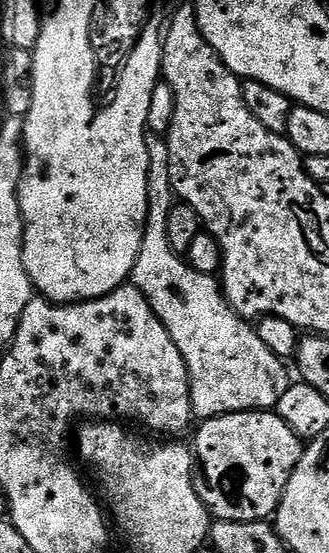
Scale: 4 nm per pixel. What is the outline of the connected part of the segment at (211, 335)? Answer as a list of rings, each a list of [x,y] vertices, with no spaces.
[[[159,134],[148,135],[148,152],[150,153],[150,173],[148,174],[148,220],[144,223],[142,245],[138,249],[138,261],[130,276],[131,286],[137,287],[146,297],[150,309],[166,325],[166,333],[178,345],[182,361],[186,361],[190,393],[192,394],[192,414],[197,420],[213,419],[219,415],[229,415],[239,411],[266,411],[275,408],[276,402],[286,393],[290,386],[285,360],[278,358],[258,337],[255,326],[244,320],[226,301],[221,280],[214,275],[198,273],[188,266],[181,252],[170,245],[170,236],[166,233],[166,217],[174,206],[174,192],[170,177],[170,153],[167,138]]]

